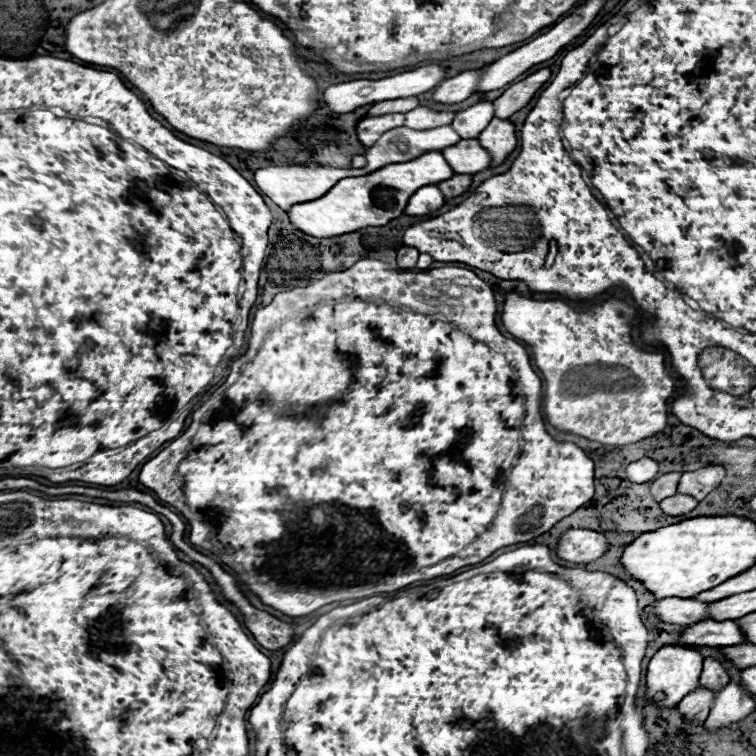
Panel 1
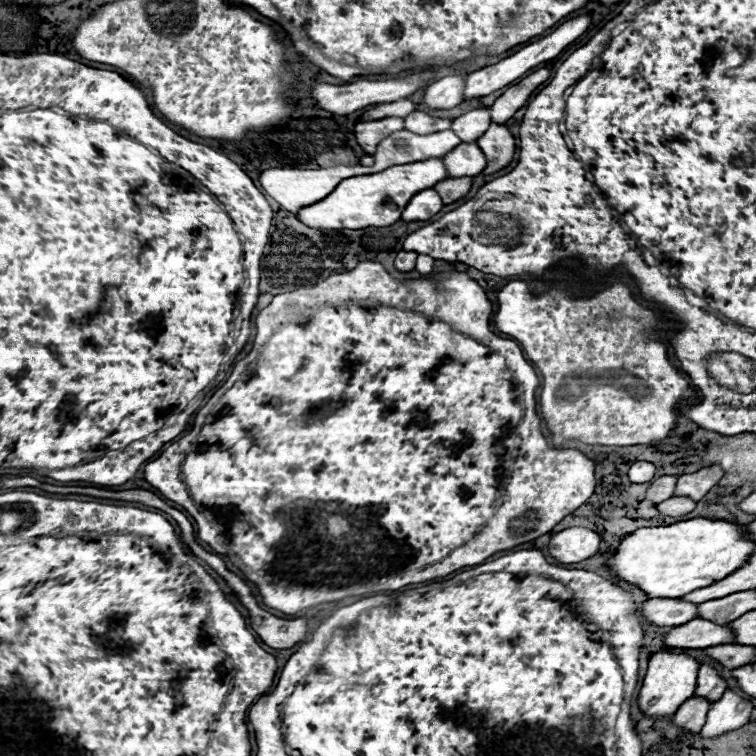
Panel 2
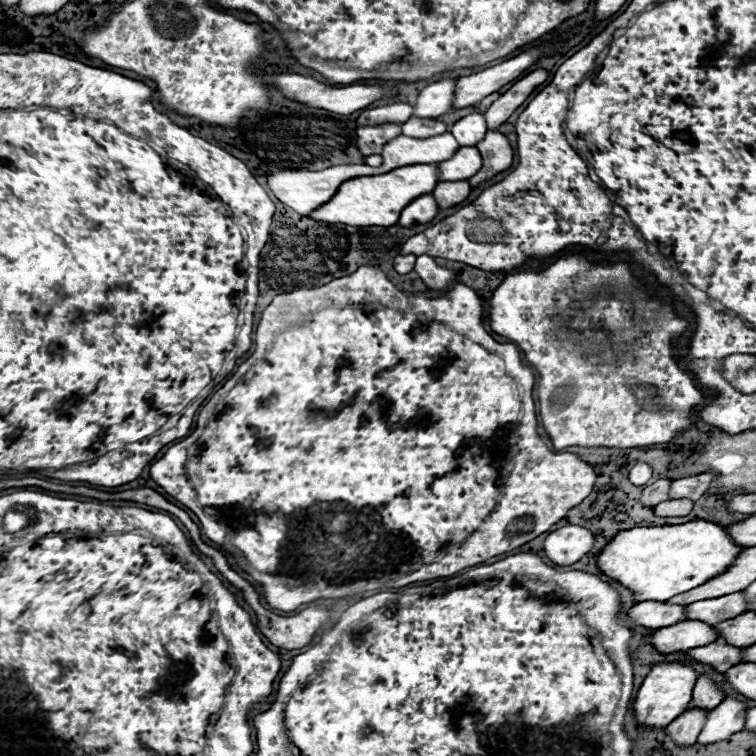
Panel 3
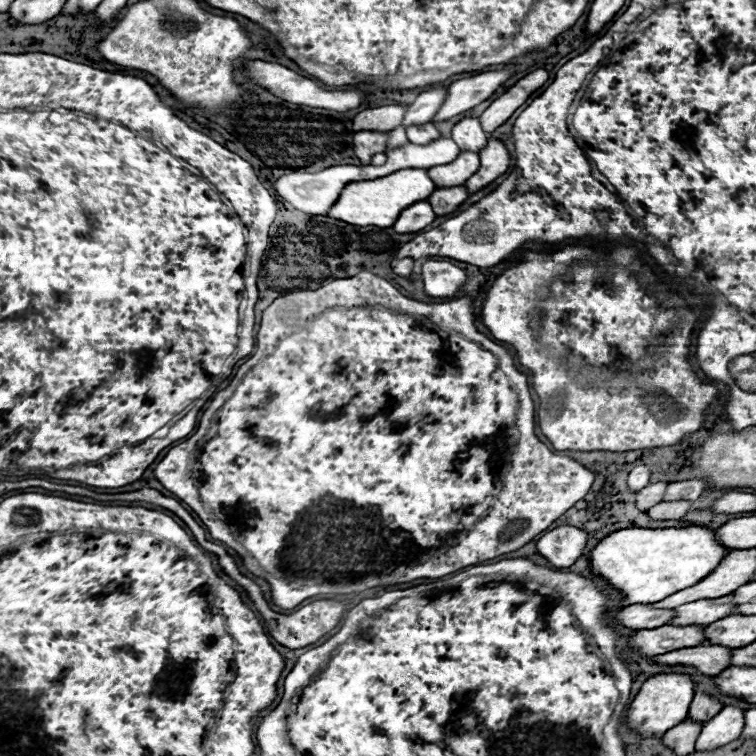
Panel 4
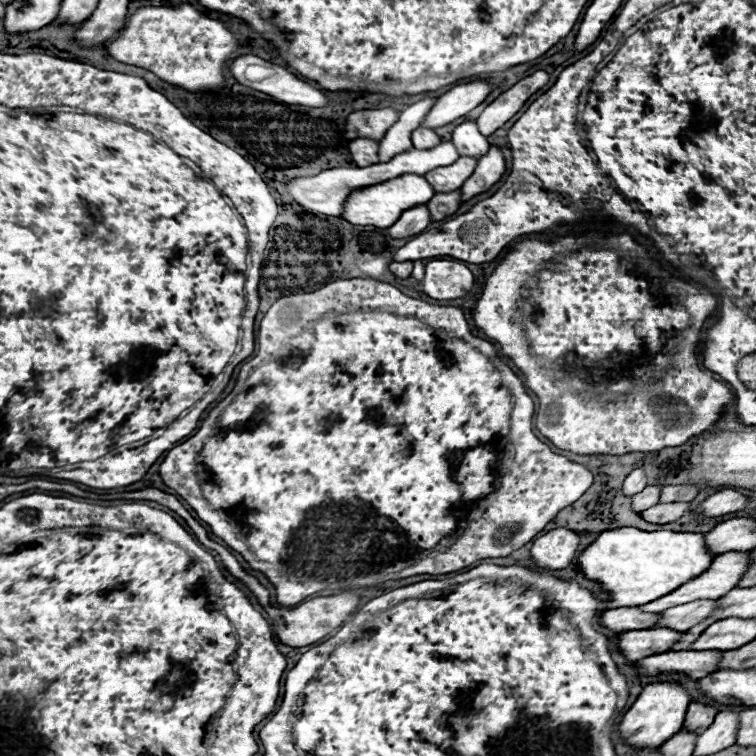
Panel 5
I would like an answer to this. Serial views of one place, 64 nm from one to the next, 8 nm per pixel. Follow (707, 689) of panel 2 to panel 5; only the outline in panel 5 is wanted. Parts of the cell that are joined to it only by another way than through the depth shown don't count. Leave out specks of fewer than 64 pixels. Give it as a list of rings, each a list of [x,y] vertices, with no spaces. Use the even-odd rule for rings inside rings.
[[[692,702],[688,706],[686,712],[686,720],[684,720],[684,730],[692,730],[692,732],[704,732],[710,724],[712,718],[718,714],[716,706],[710,704],[702,704],[702,702]]]

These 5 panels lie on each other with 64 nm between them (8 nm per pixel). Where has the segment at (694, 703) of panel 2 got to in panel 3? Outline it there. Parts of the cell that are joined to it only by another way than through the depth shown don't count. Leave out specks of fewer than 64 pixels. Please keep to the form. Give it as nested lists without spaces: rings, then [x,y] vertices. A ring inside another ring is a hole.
[[[688,708],[680,718],[676,718],[668,728],[666,728],[666,736],[680,748],[688,748],[696,742],[702,726],[704,726],[704,718],[706,712],[704,710],[696,710],[696,708]]]

